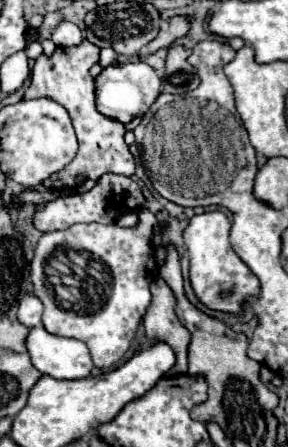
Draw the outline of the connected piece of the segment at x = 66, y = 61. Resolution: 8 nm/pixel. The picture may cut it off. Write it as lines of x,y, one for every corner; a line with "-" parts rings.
84,40
80,46
56,48
52,58
46,58
42,54
36,60
36,66
32,70
30,88
26,90
24,100
50,98
50,100
62,104
72,118
72,126
76,130
78,144
80,144
76,158
68,166
64,166
60,172
52,174
44,182
46,188
52,188
52,190
60,190
62,186
74,188
88,178
98,180
98,176
102,176
104,172
132,176
136,170
134,156
132,156
128,144
124,142
124,134
126,134
124,124
114,118
108,118
106,114
98,112
98,108
96,108
96,82
90,76
90,68
94,66
94,62
98,62
98,48
92,46
88,40

